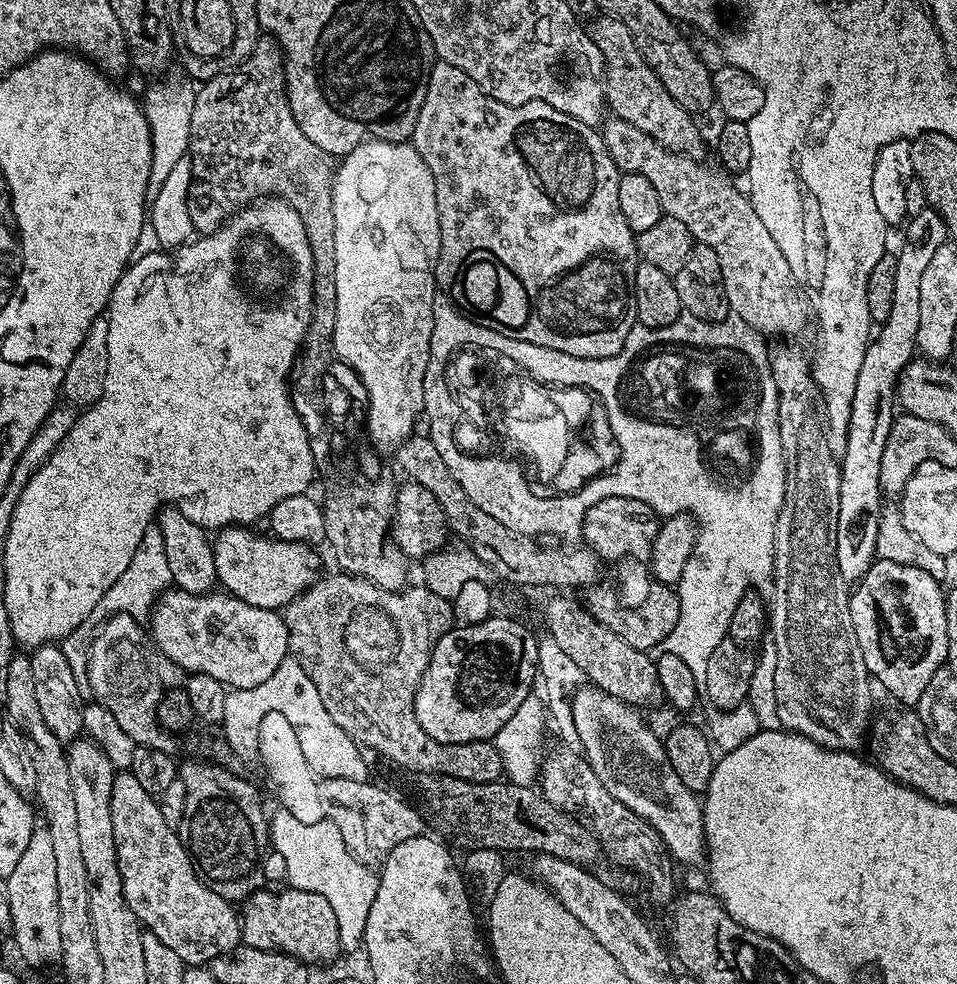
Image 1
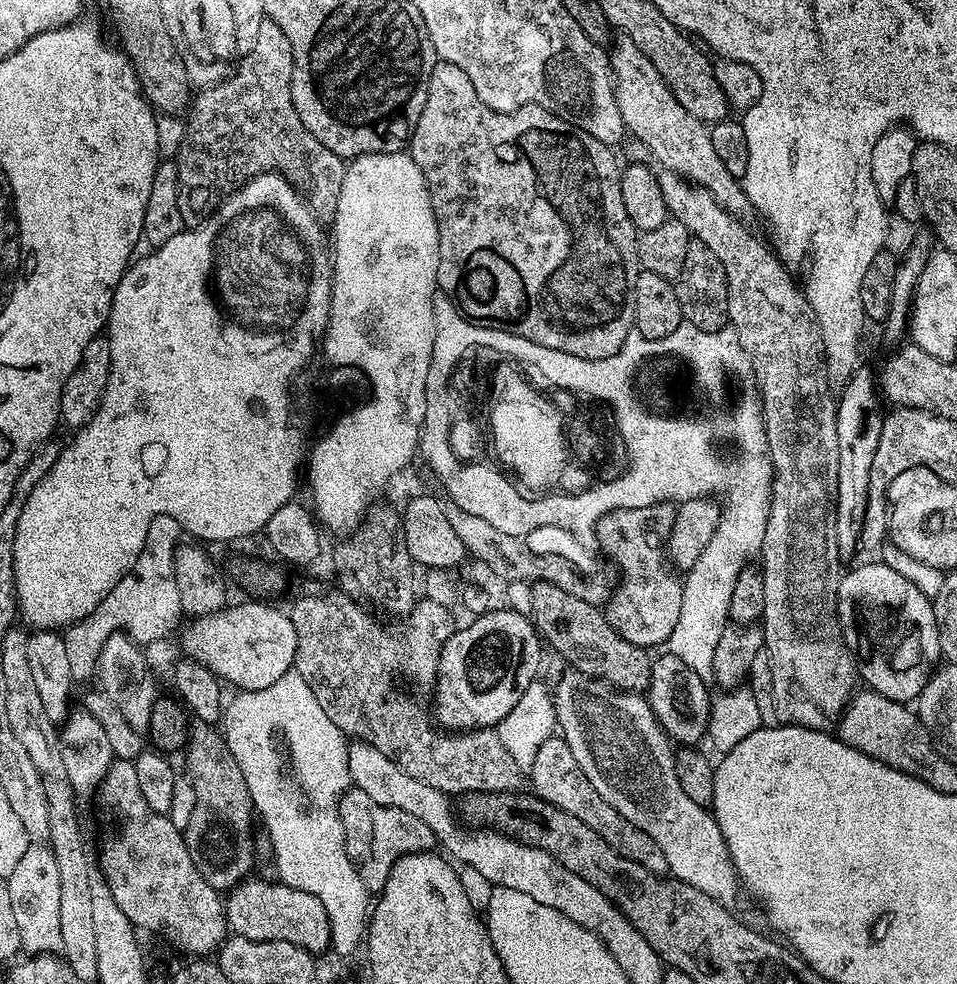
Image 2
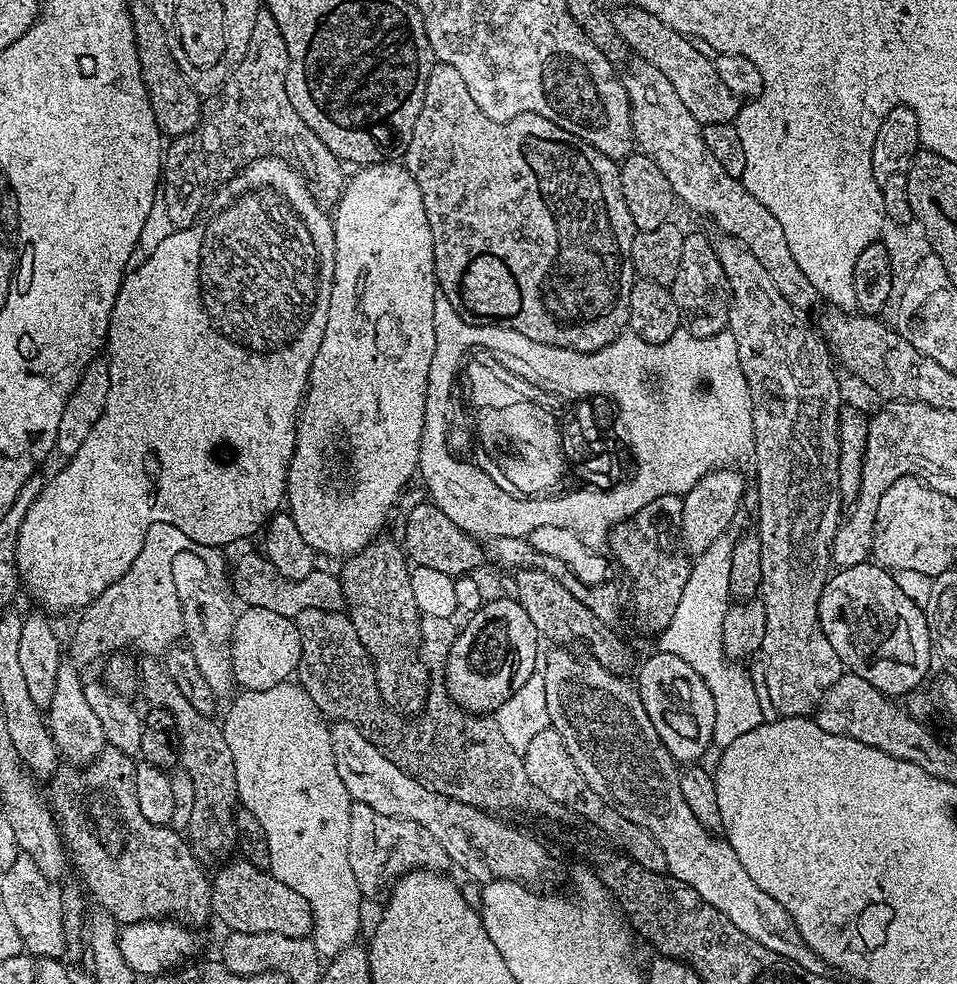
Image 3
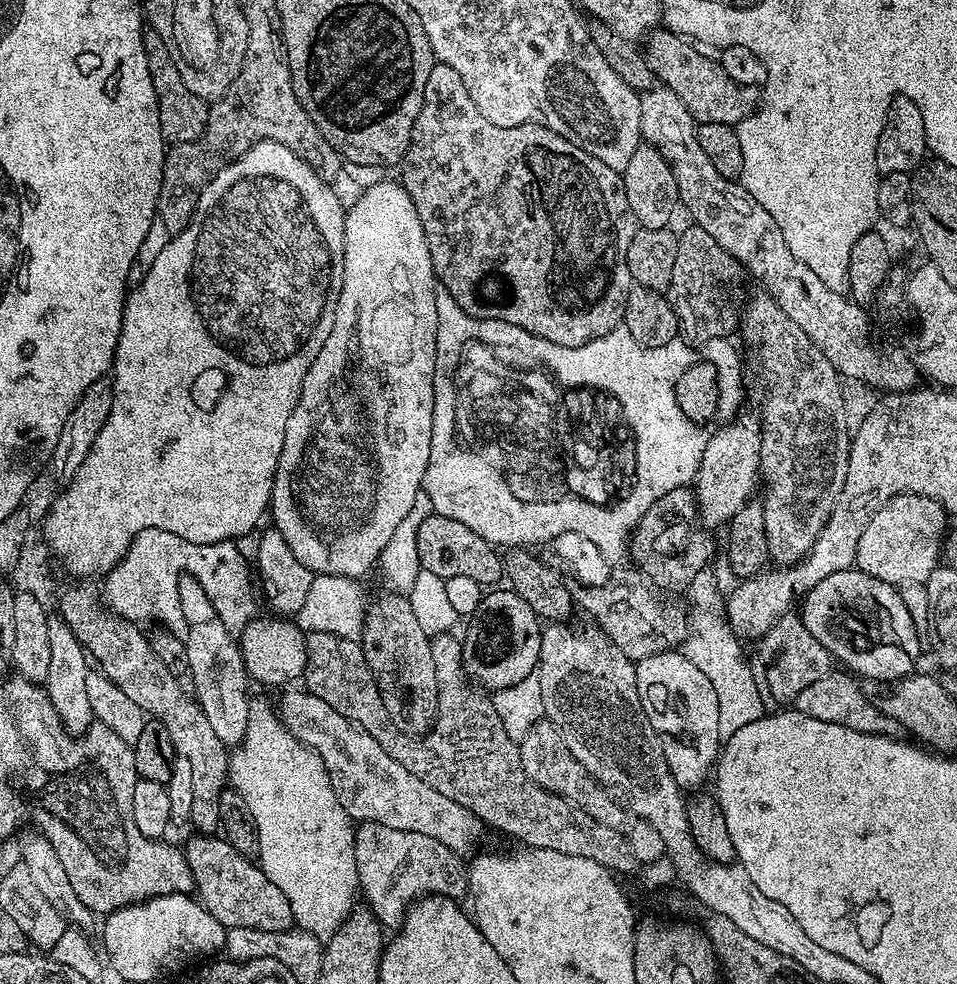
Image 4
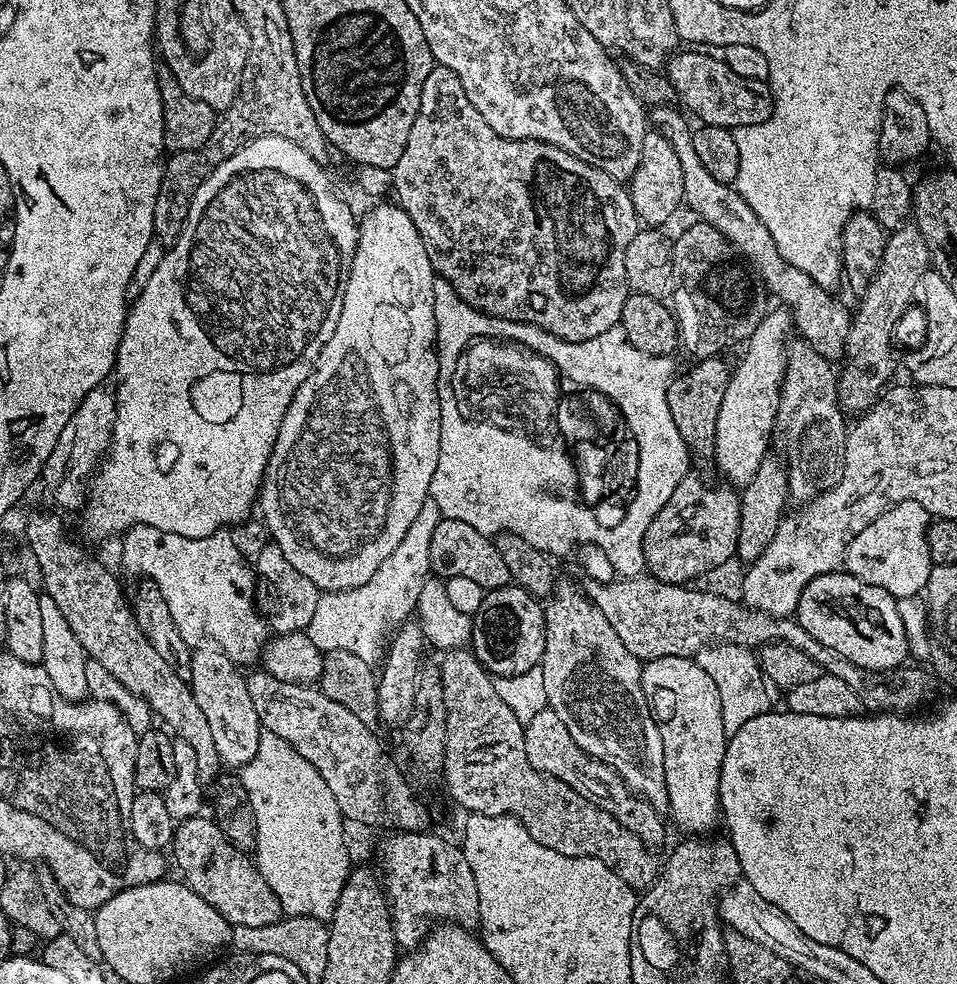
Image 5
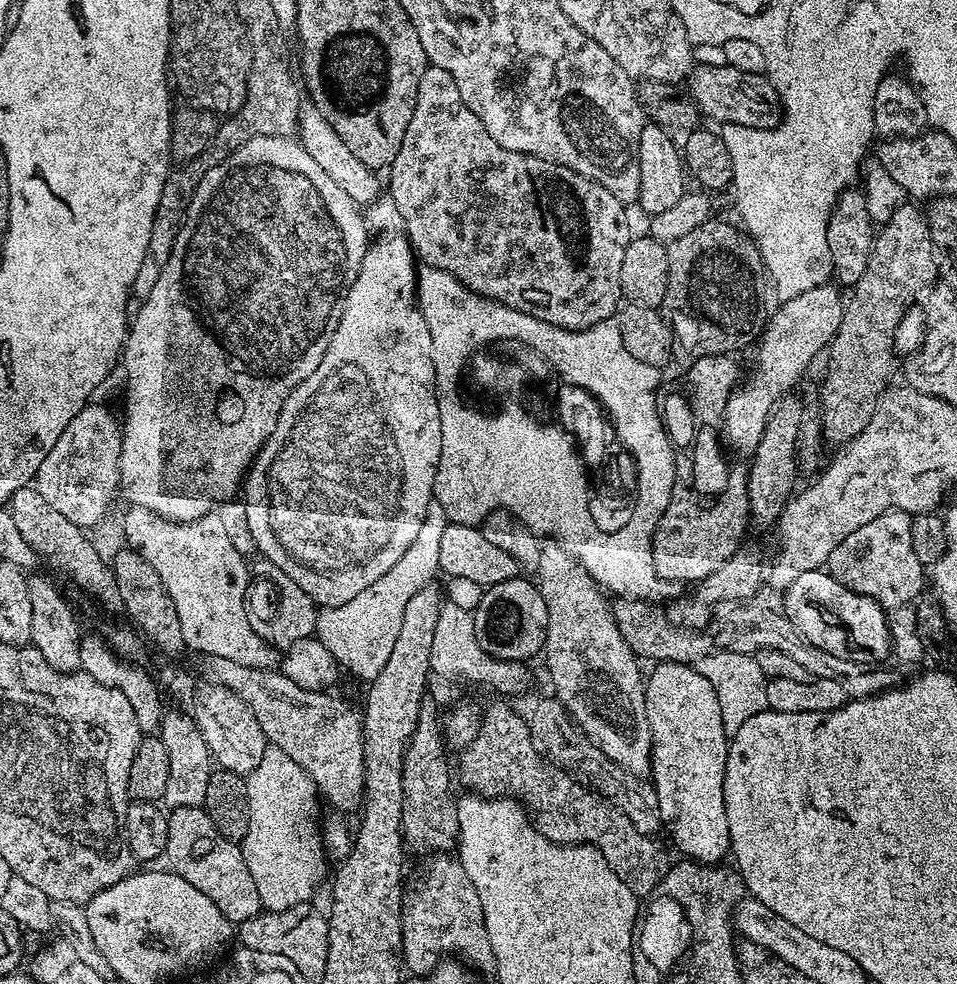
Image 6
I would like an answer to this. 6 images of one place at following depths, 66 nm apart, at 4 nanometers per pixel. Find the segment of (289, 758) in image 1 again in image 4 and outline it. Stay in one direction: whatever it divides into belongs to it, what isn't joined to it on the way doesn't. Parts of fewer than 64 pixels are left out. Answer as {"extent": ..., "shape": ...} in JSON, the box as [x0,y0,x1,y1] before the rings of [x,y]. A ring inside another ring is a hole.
{"extent":[355,822,469,929],"shape":[[[378,822],[361,823],[355,829],[355,855],[359,864],[359,891],[369,900],[370,910],[385,929],[399,929],[404,915],[413,903],[422,896],[440,894],[449,898],[460,898],[469,891],[466,864],[457,853],[452,852],[442,842],[434,838],[426,838],[426,834],[414,834],[410,830],[390,830],[390,826],[382,826]]]}

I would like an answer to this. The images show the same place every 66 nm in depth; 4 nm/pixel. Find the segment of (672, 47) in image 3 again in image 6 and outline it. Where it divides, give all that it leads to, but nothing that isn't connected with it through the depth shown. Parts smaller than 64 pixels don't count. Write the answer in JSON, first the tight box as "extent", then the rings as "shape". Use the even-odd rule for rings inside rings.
{"extent":[686,64,782,128],"shape":[[[696,64],[692,75],[686,81],[686,91],[691,96],[696,107],[705,117],[717,120],[720,126],[735,126],[738,128],[776,128],[782,119],[782,105],[780,96],[774,90],[771,80],[767,75],[746,74],[742,70],[734,70],[728,64],[710,66]]]}

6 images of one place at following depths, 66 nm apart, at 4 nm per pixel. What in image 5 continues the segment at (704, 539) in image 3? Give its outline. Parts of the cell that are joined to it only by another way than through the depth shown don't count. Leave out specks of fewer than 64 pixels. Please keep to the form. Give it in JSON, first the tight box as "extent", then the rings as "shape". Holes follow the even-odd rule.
{"extent":[711,306,793,489],"shape":[[[783,306],[771,309],[764,316],[762,322],[758,324],[758,329],[754,334],[750,334],[743,345],[744,357],[737,362],[736,368],[731,369],[728,377],[728,385],[724,387],[720,409],[716,415],[716,426],[711,429],[712,436],[712,456],[716,459],[716,468],[725,476],[729,485],[737,489],[744,489],[758,474],[758,466],[762,466],[764,457],[769,455],[771,445],[774,440],[774,429],[776,427],[776,411],[780,401],[780,384],[784,380],[784,366],[786,363],[786,341],[789,339],[788,332],[793,329],[792,313]]]}

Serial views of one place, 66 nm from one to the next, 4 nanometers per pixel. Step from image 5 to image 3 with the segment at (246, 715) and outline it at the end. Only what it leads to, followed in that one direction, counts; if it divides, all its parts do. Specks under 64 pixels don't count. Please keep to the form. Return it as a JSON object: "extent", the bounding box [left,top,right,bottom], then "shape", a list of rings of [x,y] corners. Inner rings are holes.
{"extent":[173,551,236,698],"shape":[[[187,551],[182,552],[177,555],[173,562],[173,574],[174,574],[174,585],[178,594],[178,602],[181,603],[181,612],[184,615],[184,636],[186,637],[187,647],[192,649],[192,653],[194,654],[194,662],[198,662],[198,670],[202,670],[202,678],[206,678],[206,682],[210,682],[210,688],[214,690],[217,694],[217,697],[224,698],[224,695],[227,694],[231,688],[234,688],[236,684],[236,675],[232,672],[232,626],[234,623],[234,611],[232,612],[232,608],[228,605],[228,600],[226,597],[220,593],[220,588],[216,585],[216,580],[212,577],[212,572],[208,569],[208,564],[203,560],[200,556],[195,556],[195,551]]]}

